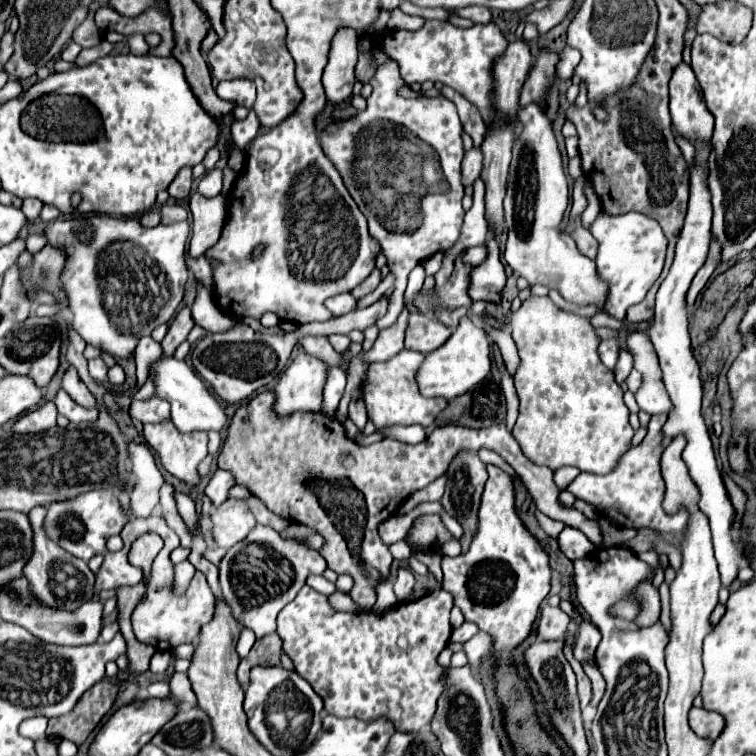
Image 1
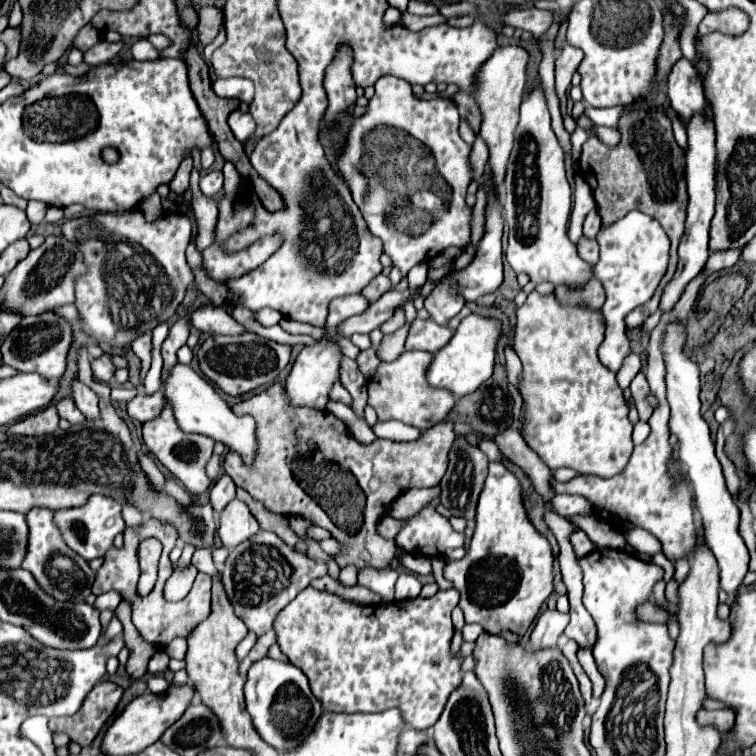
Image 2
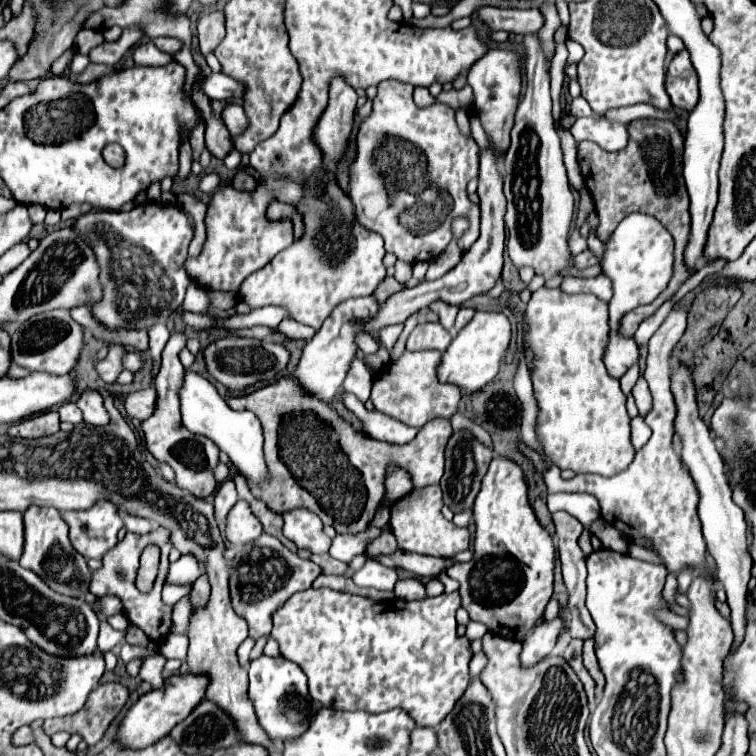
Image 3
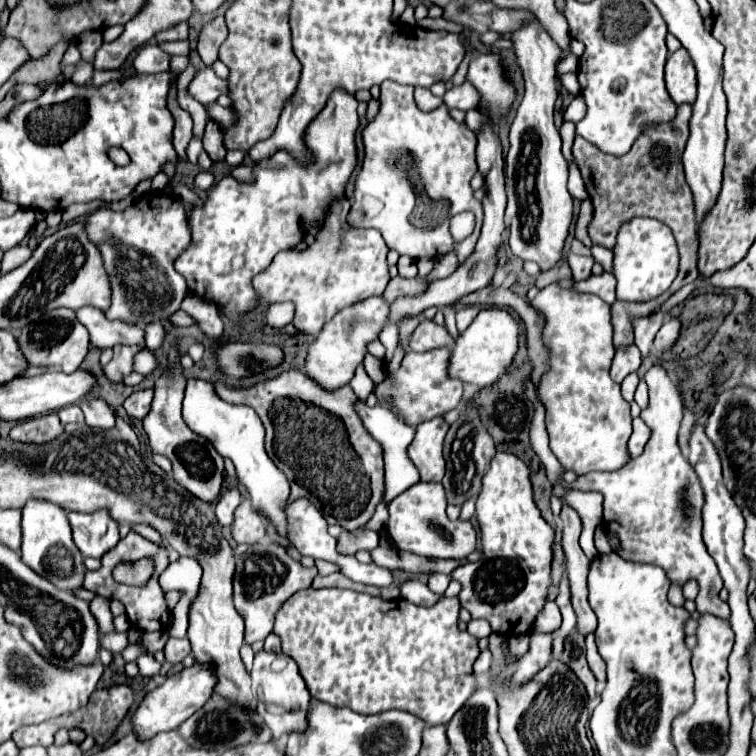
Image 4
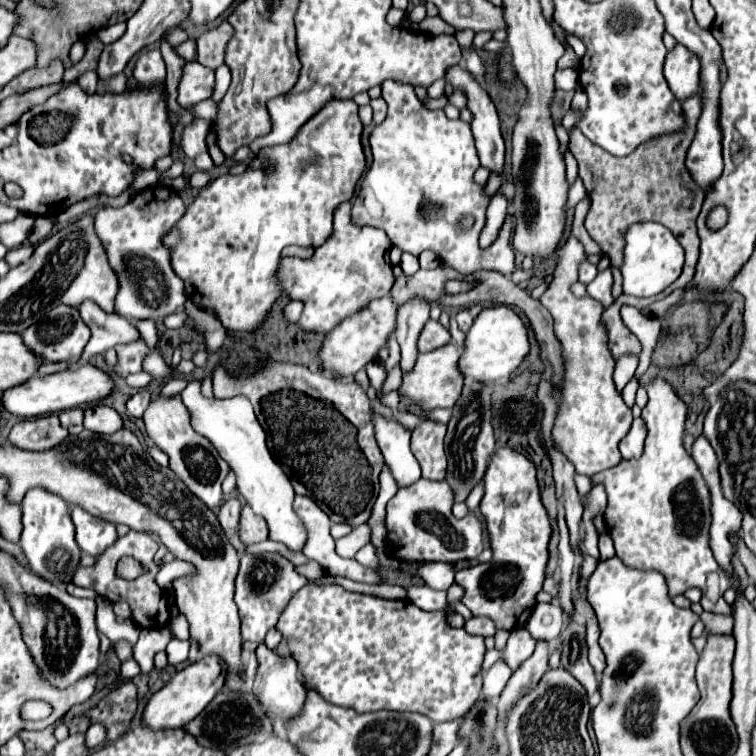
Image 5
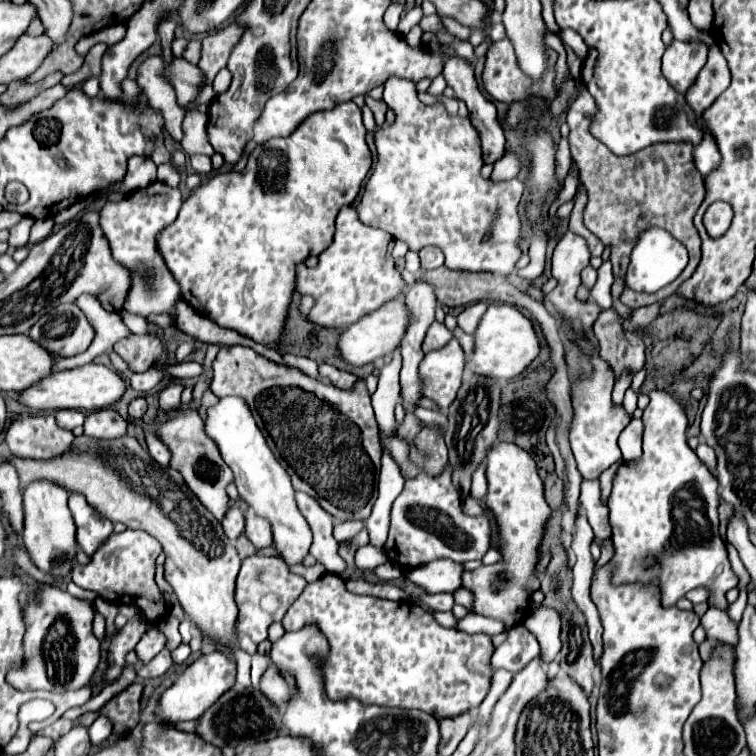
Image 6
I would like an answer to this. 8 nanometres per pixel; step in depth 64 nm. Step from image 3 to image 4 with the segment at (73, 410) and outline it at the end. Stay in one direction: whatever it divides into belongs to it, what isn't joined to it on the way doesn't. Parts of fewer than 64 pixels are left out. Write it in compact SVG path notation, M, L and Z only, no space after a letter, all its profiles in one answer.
M72 404L72 406L68 406L68 408L58 410L58 418L60 418L60 422L62 422L62 424L70 424L70 422L80 424L80 422L84 420L82 410L80 410L80 406L78 406L78 404Z

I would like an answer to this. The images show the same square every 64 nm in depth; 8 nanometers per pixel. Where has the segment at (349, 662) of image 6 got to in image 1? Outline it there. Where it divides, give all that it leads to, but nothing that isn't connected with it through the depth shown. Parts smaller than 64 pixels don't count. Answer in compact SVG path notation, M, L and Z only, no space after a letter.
M304 586L298 596L278 614L276 632L282 638L282 650L292 658L296 672L304 676L314 692L324 700L324 710L328 714L356 716L362 720L392 716L392 722L398 730L414 734L432 722L438 700L446 688L448 668L438 664L438 656L450 642L452 606L454 596L444 588L436 588L428 592L428 596L400 602L384 612L340 612L332 608L328 596Z

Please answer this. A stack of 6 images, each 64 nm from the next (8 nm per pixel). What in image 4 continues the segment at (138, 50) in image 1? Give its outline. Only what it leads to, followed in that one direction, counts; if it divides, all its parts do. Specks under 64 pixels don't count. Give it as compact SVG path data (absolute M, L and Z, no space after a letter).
M146 44L134 58L136 74L160 74L168 70L170 56L158 48L158 44Z

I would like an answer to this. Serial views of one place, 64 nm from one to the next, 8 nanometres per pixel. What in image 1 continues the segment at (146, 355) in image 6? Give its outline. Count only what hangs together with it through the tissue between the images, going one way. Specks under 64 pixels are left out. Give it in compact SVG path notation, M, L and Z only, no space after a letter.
M102 358L88 360L88 370L90 370L90 376L96 382L108 382L108 366L106 366L106 362Z

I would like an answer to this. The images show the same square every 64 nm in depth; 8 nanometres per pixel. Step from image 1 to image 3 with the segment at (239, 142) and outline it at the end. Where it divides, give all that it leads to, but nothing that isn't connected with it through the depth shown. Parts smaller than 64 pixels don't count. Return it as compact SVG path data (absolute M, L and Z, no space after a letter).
M226 106L222 110L222 120L226 128L230 130L230 134L238 134L246 128L246 116L244 116L242 106Z

